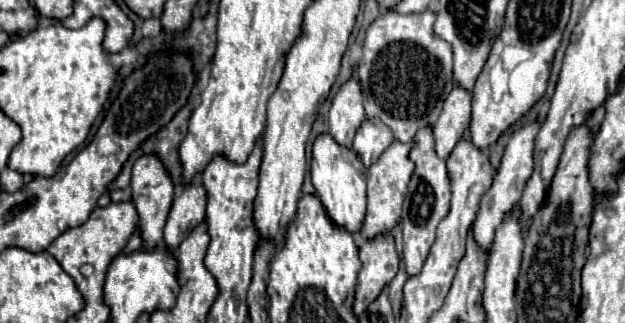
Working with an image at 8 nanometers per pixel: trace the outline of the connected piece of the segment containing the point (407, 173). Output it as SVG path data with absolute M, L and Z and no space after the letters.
M393 141L389 149L381 155L381 159L367 169L367 215L365 215L365 225L361 229L363 239L371 239L379 233L391 231L401 219L401 205L405 199L409 179L415 169L415 163L409 159L411 149L413 149L411 141L409 143Z

